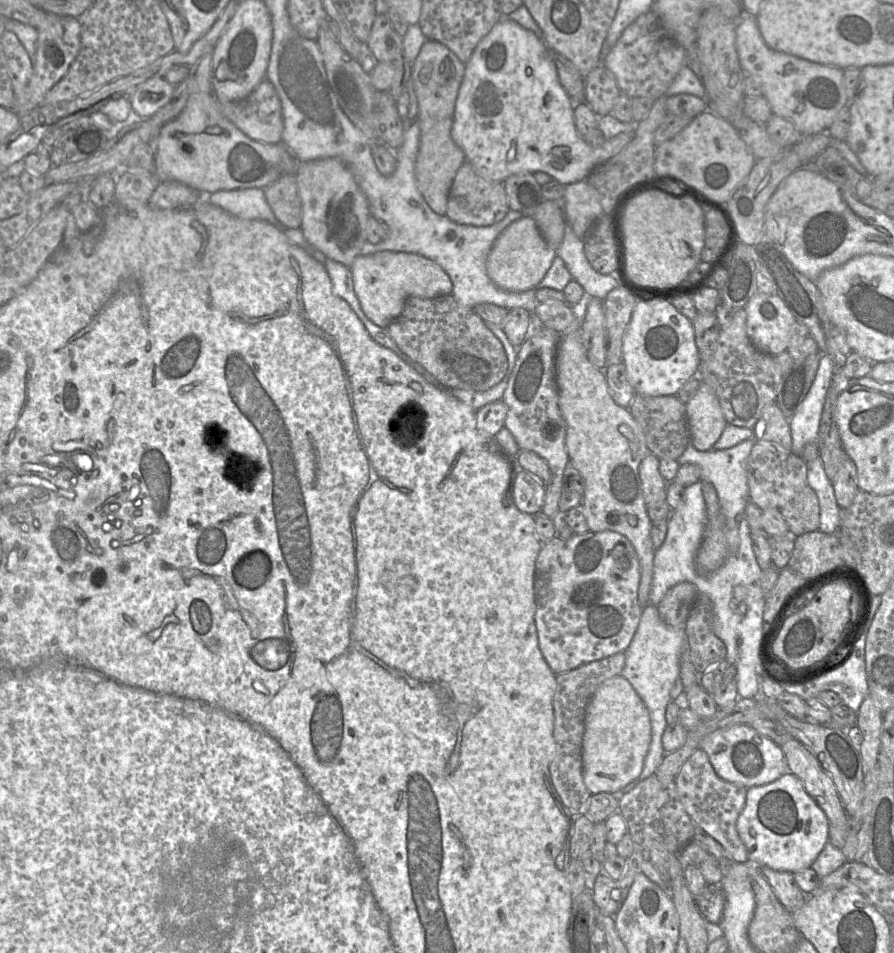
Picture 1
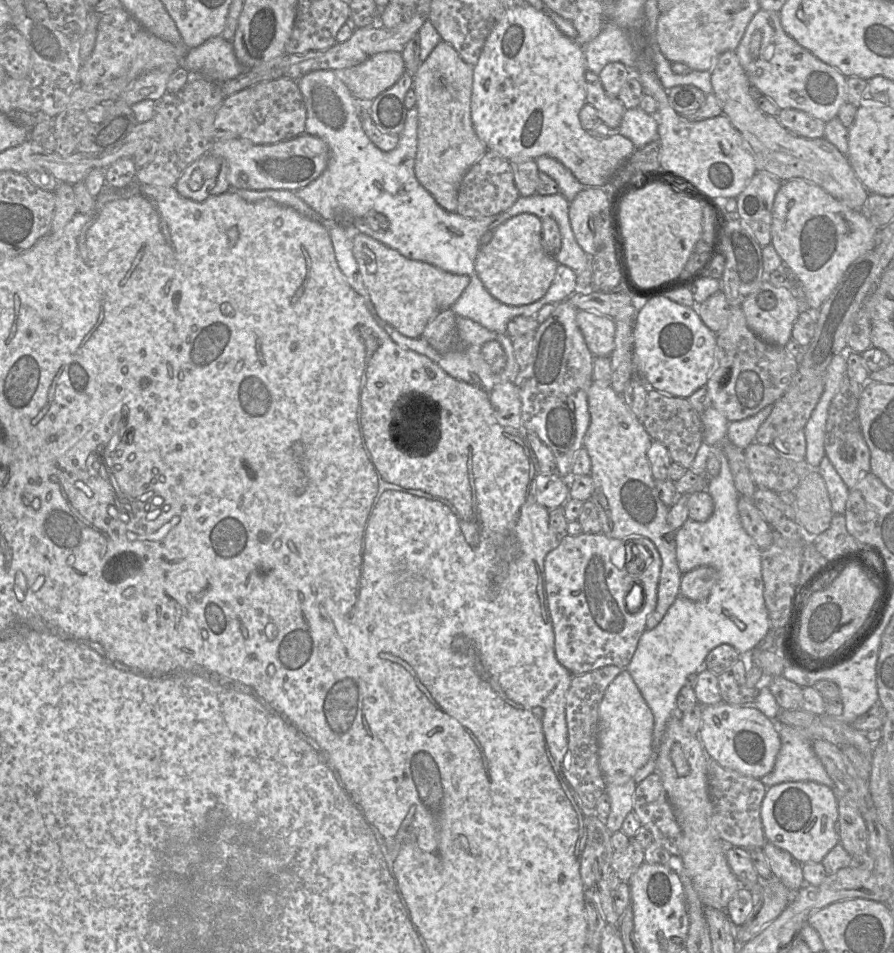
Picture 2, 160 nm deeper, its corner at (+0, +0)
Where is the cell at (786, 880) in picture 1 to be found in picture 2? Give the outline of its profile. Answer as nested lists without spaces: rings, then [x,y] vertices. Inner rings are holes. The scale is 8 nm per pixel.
[[[767,840],[762,849],[772,875],[791,891],[798,892],[805,885],[802,872],[803,863]]]

